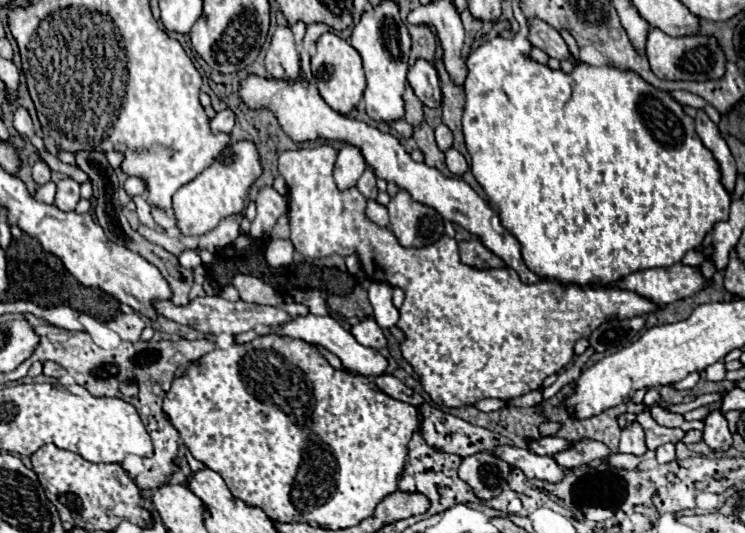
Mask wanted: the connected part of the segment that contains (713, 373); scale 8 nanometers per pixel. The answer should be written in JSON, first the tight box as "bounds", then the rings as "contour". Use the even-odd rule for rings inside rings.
{"bounds":[704,360,726,382],"contour":[[[720,360],[720,362],[716,362],[716,364],[710,364],[704,372],[706,372],[706,378],[708,378],[708,380],[712,380],[712,382],[720,382],[720,380],[724,380],[724,374],[726,374],[726,370],[724,370],[724,362]]]}

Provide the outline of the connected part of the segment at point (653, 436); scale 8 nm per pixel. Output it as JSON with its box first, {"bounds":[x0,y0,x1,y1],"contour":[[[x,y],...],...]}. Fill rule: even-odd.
{"bounds":[638,412,684,450],"contour":[[[638,412],[638,422],[640,422],[642,428],[646,428],[644,430],[646,432],[646,446],[650,450],[656,450],[658,446],[662,446],[666,442],[678,444],[684,438],[684,430],[680,430],[680,428],[664,428],[658,422],[654,422],[654,418],[650,414],[646,416],[646,412]]]}

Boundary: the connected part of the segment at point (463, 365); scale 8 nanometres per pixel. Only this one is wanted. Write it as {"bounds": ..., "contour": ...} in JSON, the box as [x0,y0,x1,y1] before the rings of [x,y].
{"bounds":[278,144,658,408],"contour":[[[328,144],[310,150],[286,150],[280,154],[278,168],[288,184],[290,196],[290,242],[302,256],[308,258],[314,258],[314,252],[336,252],[340,256],[356,254],[370,280],[388,282],[390,286],[398,286],[406,292],[398,320],[398,326],[406,332],[406,340],[400,344],[400,350],[420,376],[424,390],[438,406],[458,408],[472,406],[482,398],[510,400],[528,394],[540,388],[546,376],[562,370],[574,356],[576,340],[590,336],[590,332],[602,322],[614,320],[616,316],[620,320],[644,316],[658,308],[654,300],[648,300],[632,290],[566,288],[544,280],[540,280],[540,284],[524,284],[512,268],[474,270],[458,260],[458,246],[454,244],[454,238],[448,236],[442,236],[436,244],[422,250],[404,248],[390,230],[384,230],[366,218],[366,200],[356,188],[346,192],[336,188],[332,178],[336,154],[338,152]]]}

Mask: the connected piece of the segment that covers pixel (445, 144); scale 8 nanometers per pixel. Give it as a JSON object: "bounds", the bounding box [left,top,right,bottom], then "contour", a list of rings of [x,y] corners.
{"bounds":[436,124,452,152],"contour":[[[446,124],[436,126],[436,142],[438,142],[438,148],[444,150],[444,152],[452,146],[452,132]]]}

